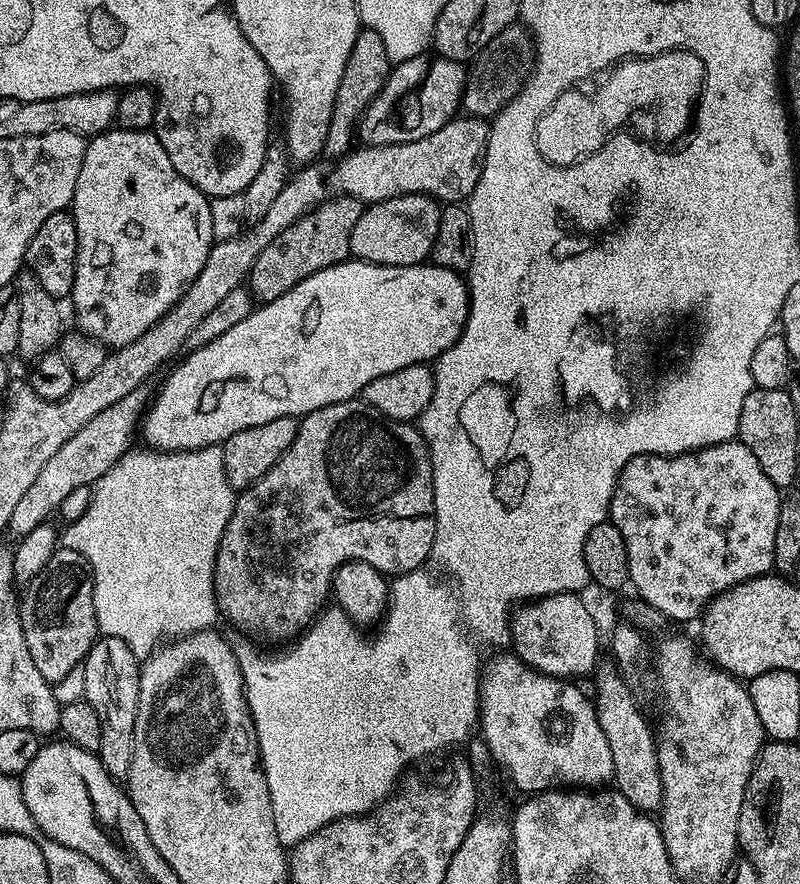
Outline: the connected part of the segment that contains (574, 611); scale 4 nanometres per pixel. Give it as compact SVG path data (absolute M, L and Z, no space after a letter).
M567 592L544 596L541 600L525 602L513 611L510 621L510 644L515 655L523 664L529 664L535 672L544 676L559 676L561 678L576 678L572 676L591 677L598 667L596 659L600 656L600 632L596 629L596 620L592 612L580 601L579 595Z

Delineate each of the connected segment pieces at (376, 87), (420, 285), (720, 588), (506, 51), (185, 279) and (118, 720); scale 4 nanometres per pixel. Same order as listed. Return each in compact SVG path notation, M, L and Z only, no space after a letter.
M361 27L358 38L354 38L354 50L346 58L346 70L342 70L342 82L338 82L338 94L334 98L334 114L330 114L330 130L326 133L326 142L322 145L323 155L339 158L353 147L352 136L357 135L358 125L364 119L364 112L374 102L374 98L388 81L390 61L386 46L382 43L382 34Z
M349 258L340 264L330 266L326 270L318 270L318 274L310 274L298 286L286 290L278 298L253 307L252 312L238 326L226 330L222 338L214 338L206 346L193 348L179 361L180 365L164 380L164 385L151 397L150 403L142 417L142 440L149 449L161 452L189 452L215 444L223 445L238 430L246 430L250 426L262 426L262 422L274 422L274 418L294 416L303 418L309 412L322 410L322 406L330 406L338 402L355 400L363 393L365 386L374 382L374 378L382 378L382 374L394 374L394 370L402 370L406 366L428 364L441 356L446 349L454 346L463 334L468 317L468 285L465 277L449 268L440 268L434 262L415 264L414 266L382 266L371 264L365 260Z
M738 438L714 444L709 448L698 448L694 452L684 452L680 456L642 454L630 458L630 462L626 462L626 466L620 472L616 489L612 495L612 504L608 508L610 523L618 526L618 530L622 533L622 542L626 542L628 584L636 587L635 595L639 599L654 606L654 610L662 610L662 614L669 621L692 619L695 621L708 607L708 602L712 597L721 596L726 590L738 586L750 578L767 576L773 571L774 534L777 533L781 499L781 489L776 488L774 482L770 482L770 478L766 478L762 466L758 466L758 458L754 458L754 454L750 454L750 450Z
M517 22L502 30L471 61L464 81L462 108L467 115L477 118L494 118L516 97L536 62L536 46L531 31L523 23Z
M119 126L86 143L82 170L70 211L78 230L76 277L70 303L76 311L75 327L109 349L124 348L155 326L198 278L212 245L209 197L174 170L155 131L139 132Z
M101 635L93 644L84 659L83 670L86 678L83 699L98 714L102 722L102 742L99 757L102 766L117 782L123 781L130 770L134 758L134 720L138 718L138 682L140 681L141 661L122 642L122 638Z

